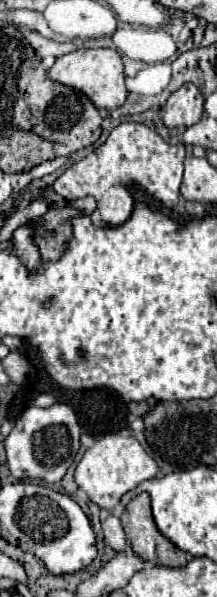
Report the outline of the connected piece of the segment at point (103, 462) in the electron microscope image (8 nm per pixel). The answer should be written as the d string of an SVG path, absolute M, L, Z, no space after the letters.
M104 434L96 440L92 448L86 450L82 460L78 462L74 480L86 492L88 500L92 500L104 510L114 510L114 506L128 490L136 488L144 480L154 478L156 472L158 472L156 462L144 452L144 448L136 438L120 434Z

